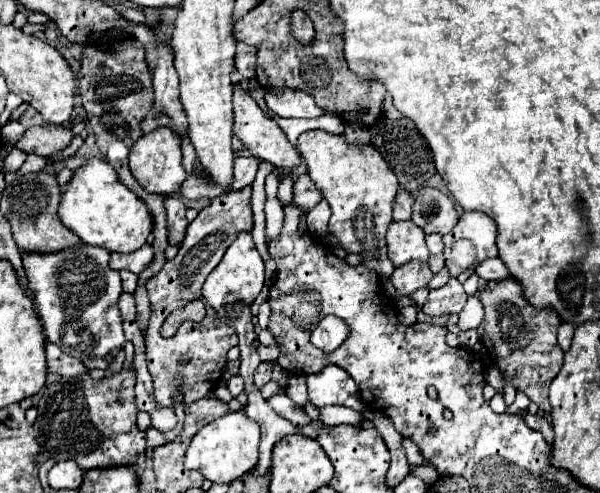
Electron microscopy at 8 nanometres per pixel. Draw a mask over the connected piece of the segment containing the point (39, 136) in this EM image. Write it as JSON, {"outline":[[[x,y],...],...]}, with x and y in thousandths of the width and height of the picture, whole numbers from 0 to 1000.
{"outline":[[[72,252],[48,260],[38,280],[28,288],[28,300],[35,300],[45,312],[62,316],[88,316],[102,304],[108,304],[122,284],[122,268],[115,256],[92,256],[92,252]]]}

